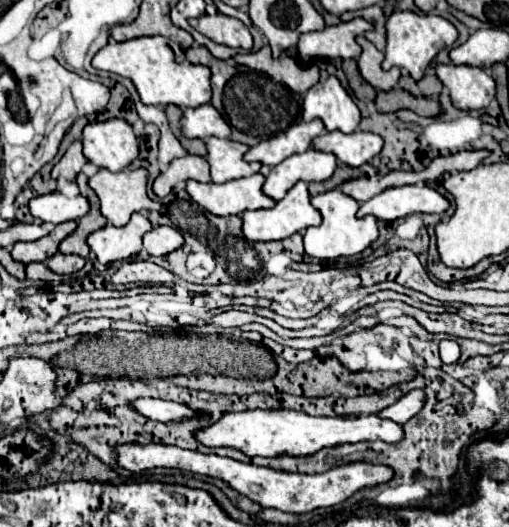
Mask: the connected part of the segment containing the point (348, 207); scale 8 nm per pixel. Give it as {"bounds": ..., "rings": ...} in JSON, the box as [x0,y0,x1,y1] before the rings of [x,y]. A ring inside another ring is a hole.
{"bounds":[304,189,378,259],"rings":[[[332,189],[326,193],[320,193],[312,197],[312,205],[320,211],[322,215],[322,225],[320,227],[308,227],[304,233],[304,251],[310,257],[316,259],[336,259],[342,255],[356,255],[362,253],[368,245],[372,245],[378,239],[378,225],[374,217],[356,217],[358,211],[358,201],[352,197],[340,193],[340,189]]]}

